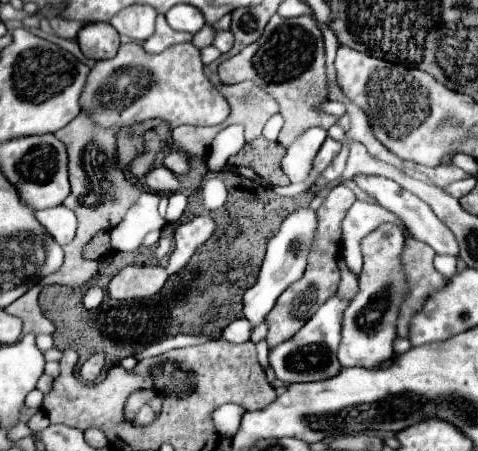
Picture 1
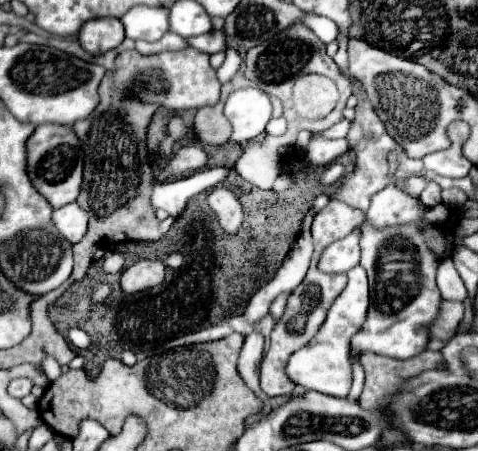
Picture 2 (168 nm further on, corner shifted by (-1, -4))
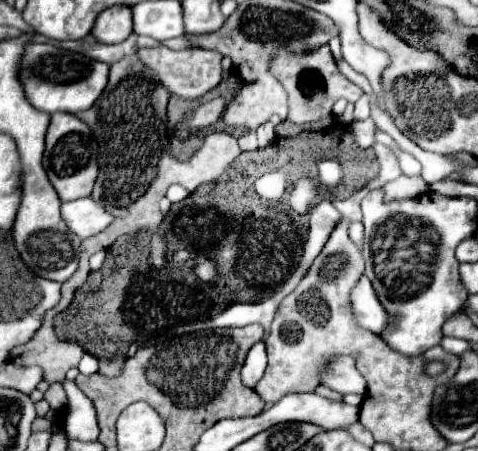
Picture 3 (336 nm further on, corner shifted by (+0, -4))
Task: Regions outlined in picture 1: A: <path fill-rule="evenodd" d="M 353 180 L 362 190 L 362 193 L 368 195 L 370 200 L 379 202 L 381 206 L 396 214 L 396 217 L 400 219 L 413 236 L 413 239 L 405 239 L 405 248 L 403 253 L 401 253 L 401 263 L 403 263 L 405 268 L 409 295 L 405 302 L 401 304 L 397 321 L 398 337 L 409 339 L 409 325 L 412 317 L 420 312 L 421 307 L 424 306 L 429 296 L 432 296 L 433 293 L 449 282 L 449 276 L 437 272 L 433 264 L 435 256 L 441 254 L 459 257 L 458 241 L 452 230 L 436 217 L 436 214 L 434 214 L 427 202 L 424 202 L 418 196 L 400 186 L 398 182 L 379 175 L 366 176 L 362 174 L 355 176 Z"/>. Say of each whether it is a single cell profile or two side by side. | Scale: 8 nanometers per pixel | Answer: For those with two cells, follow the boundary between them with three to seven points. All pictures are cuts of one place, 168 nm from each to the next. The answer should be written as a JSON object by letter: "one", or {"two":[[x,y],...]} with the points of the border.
{"A":{"two":[[413,239],[424,241],[436,254]]}}

